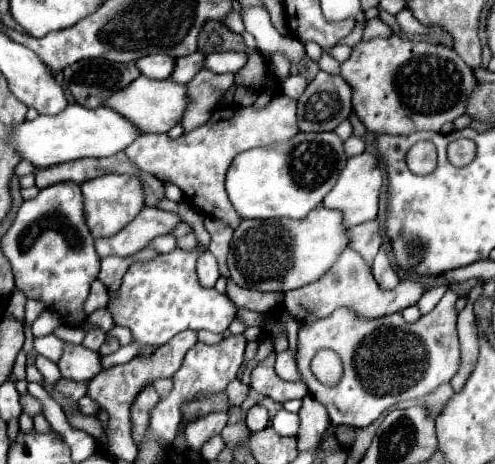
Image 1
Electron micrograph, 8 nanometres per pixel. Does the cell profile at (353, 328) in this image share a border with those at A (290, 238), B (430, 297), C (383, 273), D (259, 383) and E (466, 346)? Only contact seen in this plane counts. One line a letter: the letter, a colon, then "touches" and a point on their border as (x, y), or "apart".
A: apart
B: touches (437, 303)
C: apart
D: touches (307, 386)
E: touches (459, 347)

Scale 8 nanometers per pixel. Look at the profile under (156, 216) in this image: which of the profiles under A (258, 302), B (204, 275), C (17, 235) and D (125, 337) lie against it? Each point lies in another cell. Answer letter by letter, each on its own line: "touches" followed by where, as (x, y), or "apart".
A: apart
B: apart
C: touches (96, 250)
D: apart

